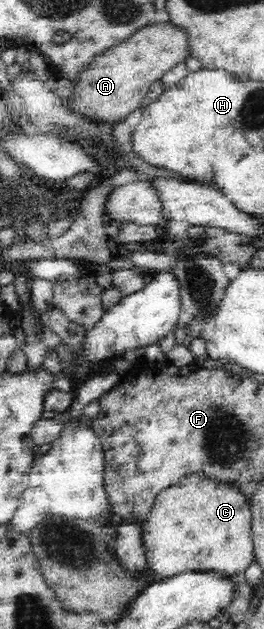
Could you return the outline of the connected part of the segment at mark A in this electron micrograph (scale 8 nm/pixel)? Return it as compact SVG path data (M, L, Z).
M170 22L150 24L88 60L80 75L71 81L74 90L69 101L63 99L64 106L96 126L115 126L125 122L129 114L140 108L154 83L178 63L185 63L190 56L186 33Z

